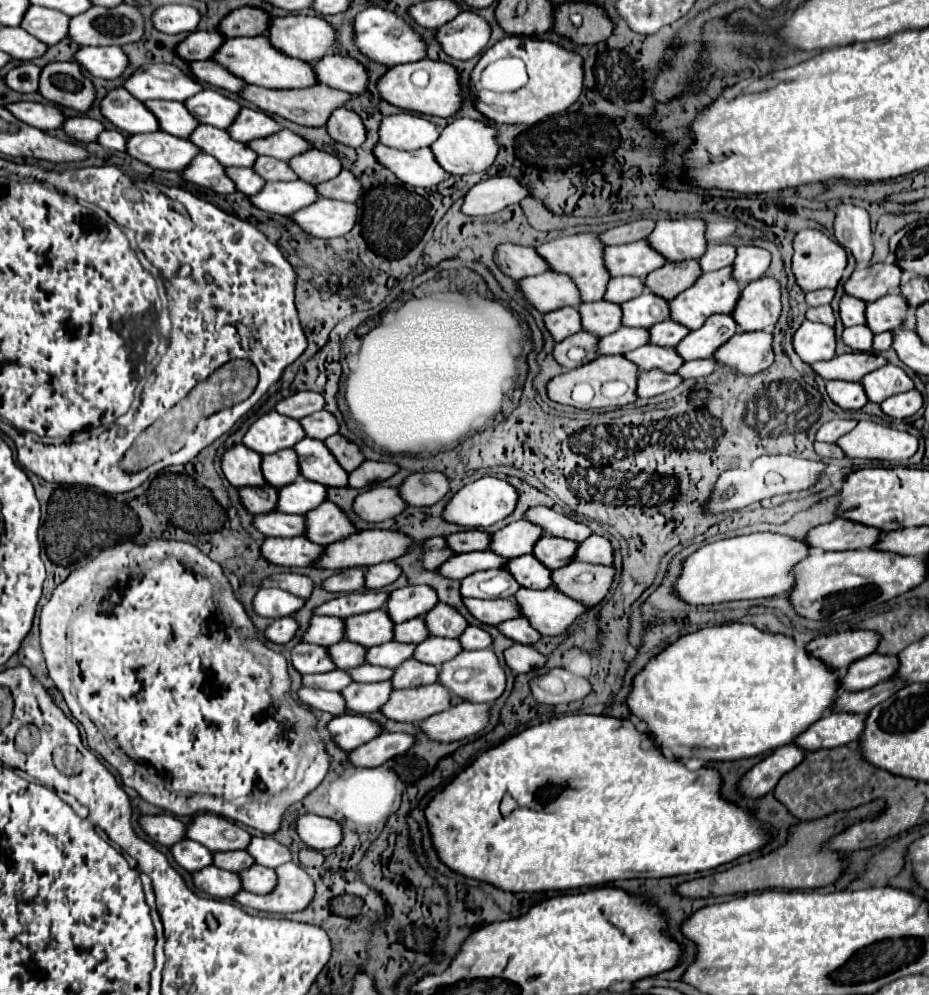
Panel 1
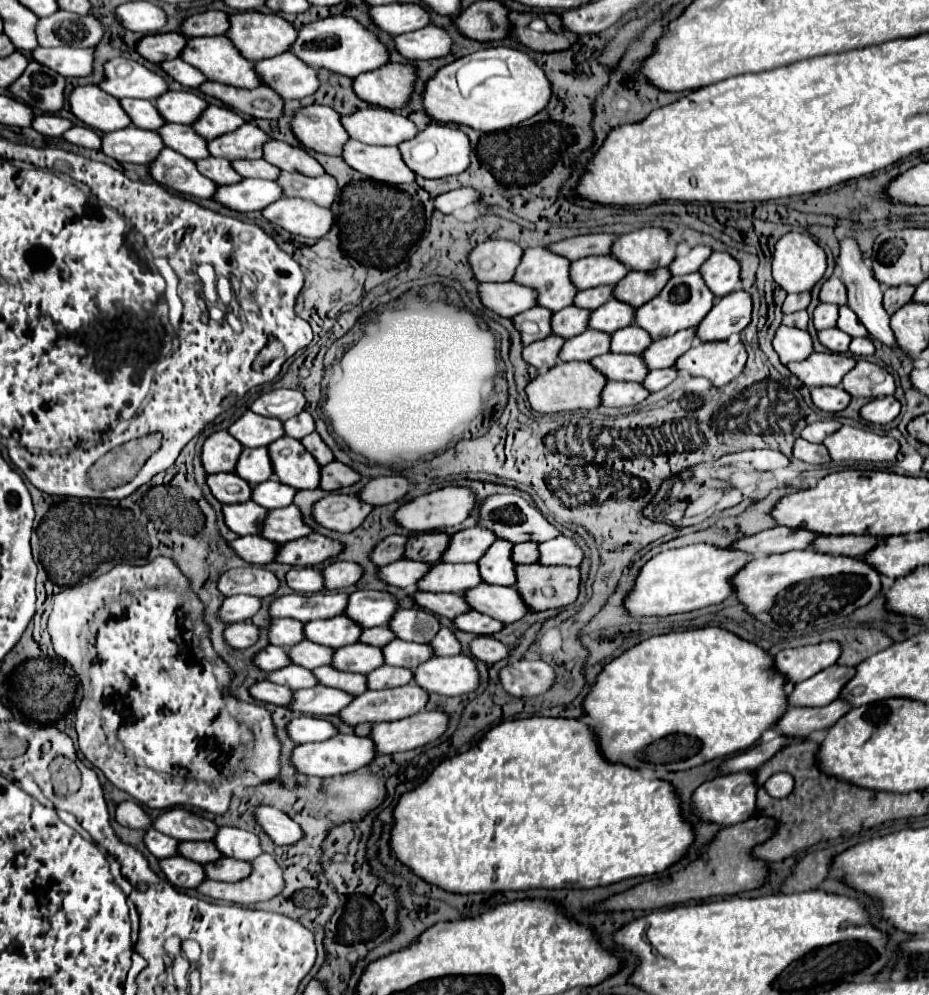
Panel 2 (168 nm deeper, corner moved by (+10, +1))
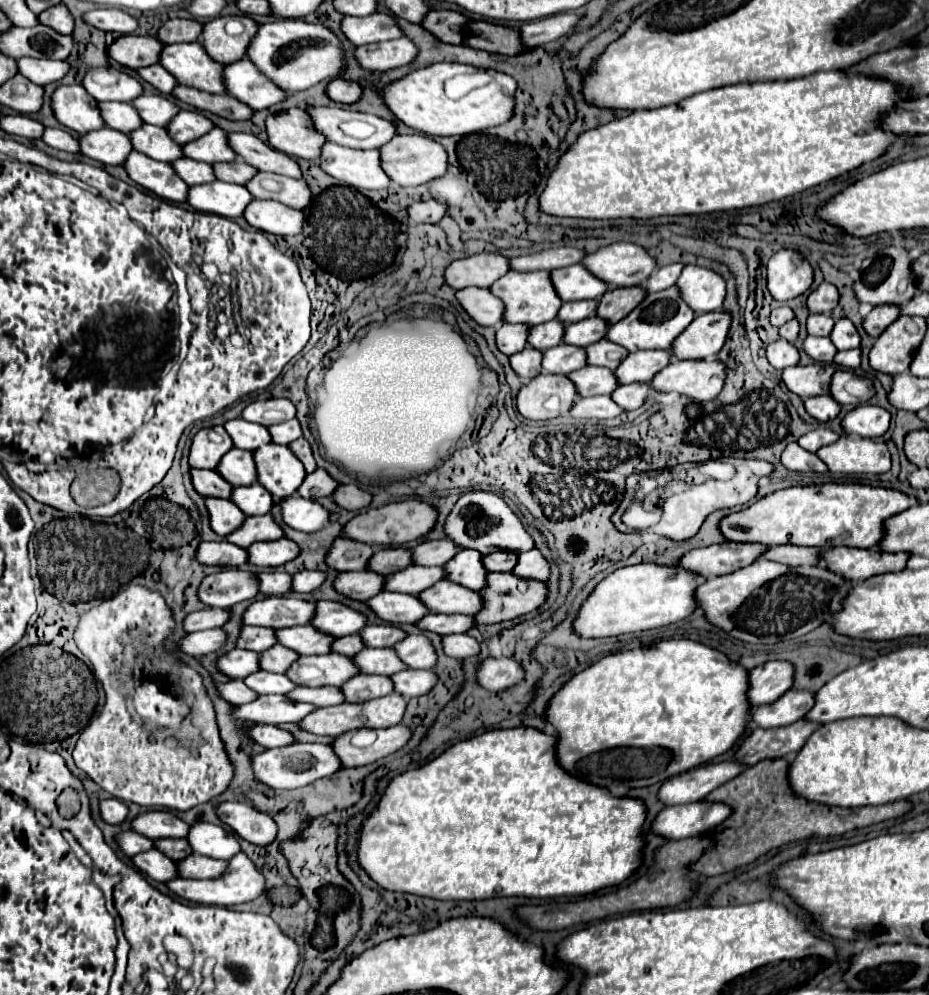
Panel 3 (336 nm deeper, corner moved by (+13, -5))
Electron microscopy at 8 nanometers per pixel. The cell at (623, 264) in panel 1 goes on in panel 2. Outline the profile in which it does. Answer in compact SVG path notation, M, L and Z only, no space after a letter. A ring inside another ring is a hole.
M610 255L604 257L584 257L570 265L570 279L576 289L592 289L598 285L616 285L628 273L626 265L620 265Z

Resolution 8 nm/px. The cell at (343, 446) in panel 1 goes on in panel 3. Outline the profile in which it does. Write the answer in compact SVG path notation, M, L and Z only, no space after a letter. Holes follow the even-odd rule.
M301 437L301 439L293 441L293 443L289 443L289 449L301 459L301 463L305 465L305 471L307 471L307 473L313 473L313 471L317 469L315 459L313 459L313 451L311 451L311 445L309 445L307 439Z

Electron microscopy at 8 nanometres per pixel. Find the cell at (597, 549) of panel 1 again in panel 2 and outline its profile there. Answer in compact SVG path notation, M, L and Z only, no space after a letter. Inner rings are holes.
M554 537L550 541L540 543L538 549L540 565L568 565L568 567L578 567L582 561L582 551L576 545L574 539L568 537Z

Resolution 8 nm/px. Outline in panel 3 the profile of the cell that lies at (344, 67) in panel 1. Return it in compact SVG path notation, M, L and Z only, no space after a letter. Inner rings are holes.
M249 57L227 65L223 71L223 79L227 91L233 97L257 111L277 105L289 97L277 85L269 83L269 79L265 79L265 75L261 75L261 71L257 71L257 67L249 63Z

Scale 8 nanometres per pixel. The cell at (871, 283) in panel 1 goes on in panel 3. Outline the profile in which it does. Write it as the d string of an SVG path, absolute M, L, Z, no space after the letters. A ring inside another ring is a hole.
M821 283L815 291L811 291L807 305L811 313L831 313L839 303L839 293L831 283Z

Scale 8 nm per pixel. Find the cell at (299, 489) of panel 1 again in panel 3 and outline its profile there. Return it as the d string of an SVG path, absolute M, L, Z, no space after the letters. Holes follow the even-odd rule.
M259 483L247 487L233 487L231 501L245 513L245 515L265 515L273 507L273 495Z

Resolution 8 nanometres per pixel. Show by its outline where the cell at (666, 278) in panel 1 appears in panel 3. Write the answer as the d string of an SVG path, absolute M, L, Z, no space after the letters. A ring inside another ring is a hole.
M635 285L629 289L613 287L601 297L597 315L609 323L617 323L625 315L629 315L629 311L633 311L633 307L637 307L645 297L647 297L647 291L641 285Z

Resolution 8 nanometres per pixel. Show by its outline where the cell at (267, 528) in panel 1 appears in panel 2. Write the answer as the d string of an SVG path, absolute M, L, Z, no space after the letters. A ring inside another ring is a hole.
M244 501L222 505L222 513L228 529L236 535L256 535L260 533L260 521L264 521L264 513L268 511L260 509L254 501Z

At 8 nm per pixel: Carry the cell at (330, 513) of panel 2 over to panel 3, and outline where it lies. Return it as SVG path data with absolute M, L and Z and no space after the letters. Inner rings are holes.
M287 497L281 501L283 521L297 531L315 533L329 523L331 513L317 501L303 497Z

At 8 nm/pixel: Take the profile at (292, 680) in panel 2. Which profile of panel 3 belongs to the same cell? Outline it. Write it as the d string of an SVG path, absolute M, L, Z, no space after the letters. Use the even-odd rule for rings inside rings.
M257 671L249 677L243 679L245 685L249 685L253 691L265 695L265 693L283 693L287 695L289 691L293 691L297 685L287 677L287 675L279 675L279 673L269 673L269 671Z

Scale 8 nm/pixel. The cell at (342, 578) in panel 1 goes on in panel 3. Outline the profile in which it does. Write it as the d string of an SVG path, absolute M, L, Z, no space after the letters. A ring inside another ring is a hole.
M259 573L263 595L287 595L293 591L293 577L287 573Z

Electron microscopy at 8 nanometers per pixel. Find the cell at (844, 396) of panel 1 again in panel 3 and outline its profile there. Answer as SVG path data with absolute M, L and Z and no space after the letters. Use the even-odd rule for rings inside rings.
M823 395L823 397L805 399L805 409L817 421L829 421L839 415L841 405L835 399L831 399L831 395Z

